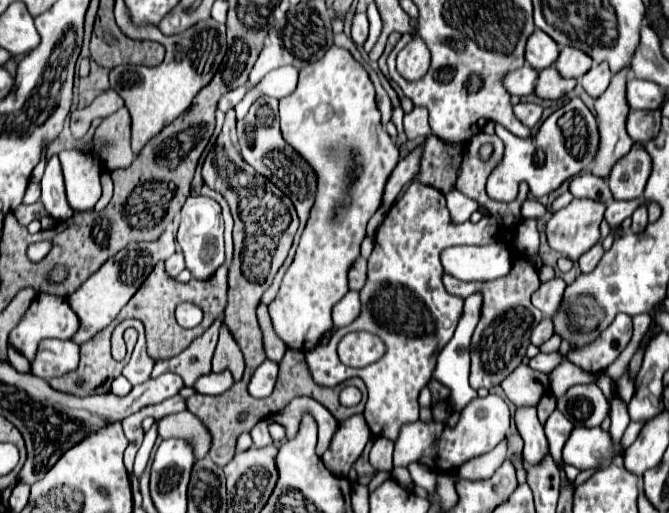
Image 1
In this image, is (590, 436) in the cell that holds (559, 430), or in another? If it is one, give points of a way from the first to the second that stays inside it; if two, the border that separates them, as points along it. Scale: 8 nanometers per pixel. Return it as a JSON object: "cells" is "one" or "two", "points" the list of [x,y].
{"cells":"two","points":[[562,460],[562,449],[564,449],[566,439],[568,438],[568,435],[570,435],[570,431],[573,429],[573,427]]}

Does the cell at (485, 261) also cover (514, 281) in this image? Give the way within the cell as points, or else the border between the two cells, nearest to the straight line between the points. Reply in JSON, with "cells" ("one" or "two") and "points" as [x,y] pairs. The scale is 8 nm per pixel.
{"cells":"two","points":[[445,272],[463,282],[488,282],[505,277],[511,269],[511,253],[502,238]]}

